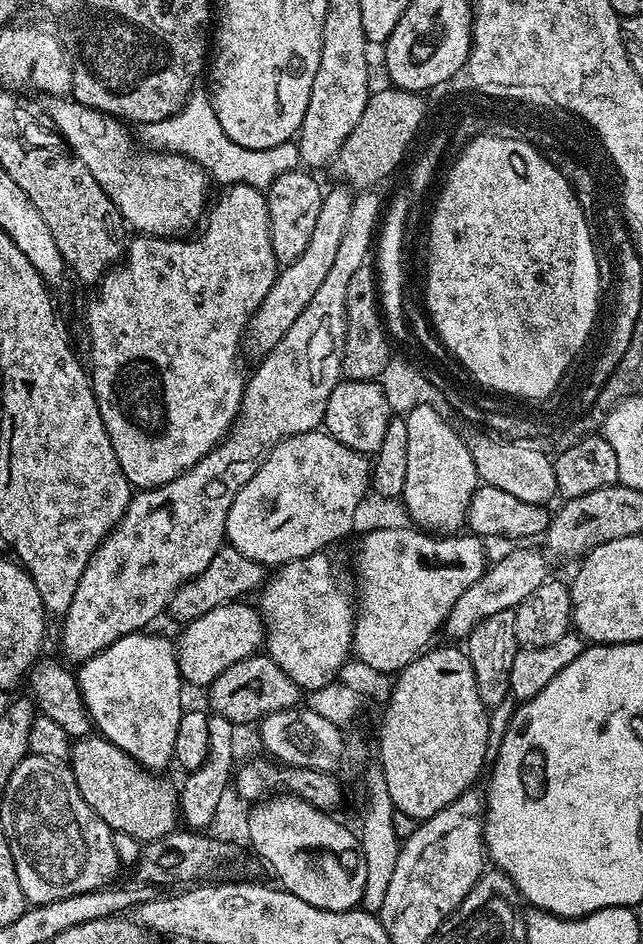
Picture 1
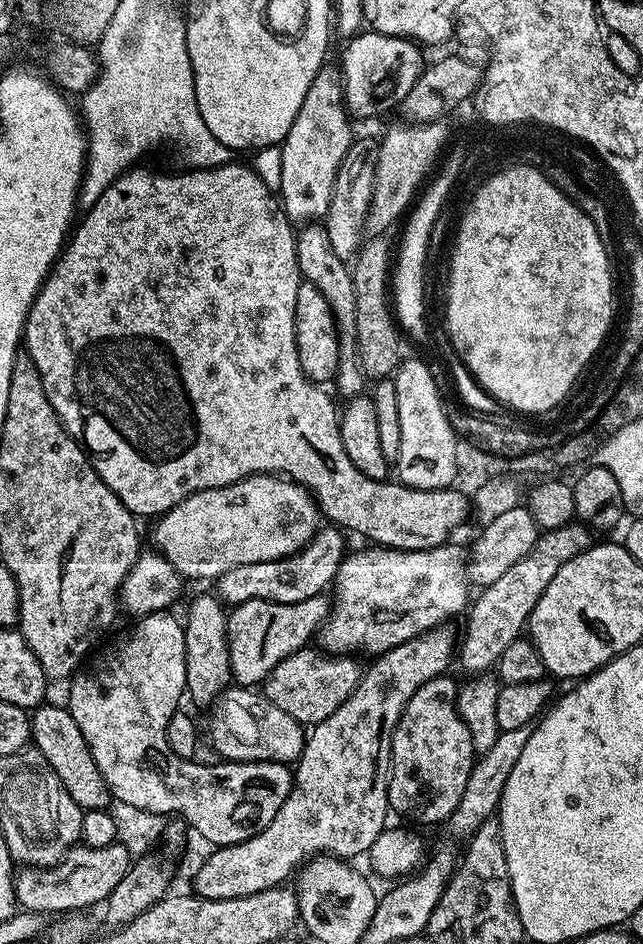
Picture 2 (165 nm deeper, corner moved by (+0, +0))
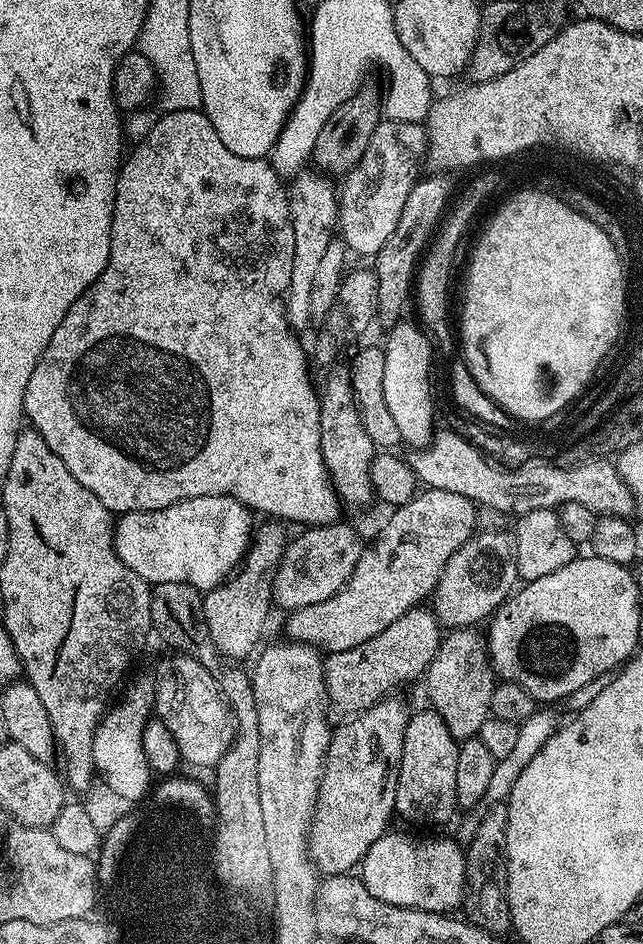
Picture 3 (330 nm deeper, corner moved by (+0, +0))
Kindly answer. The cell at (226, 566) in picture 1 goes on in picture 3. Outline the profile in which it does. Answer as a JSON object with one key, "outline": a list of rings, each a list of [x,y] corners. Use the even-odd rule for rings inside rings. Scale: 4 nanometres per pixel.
{"outline":[[[345,522],[324,524],[320,528],[308,528],[297,540],[289,539],[284,556],[272,577],[272,599],[275,607],[295,610],[326,602],[346,586],[362,551],[360,536]]]}

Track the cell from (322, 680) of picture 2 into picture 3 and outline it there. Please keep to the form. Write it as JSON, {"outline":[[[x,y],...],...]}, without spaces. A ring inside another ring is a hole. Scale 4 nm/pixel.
{"outline":[[[417,606],[407,612],[398,622],[386,626],[382,634],[370,638],[370,642],[362,642],[362,646],[354,646],[350,650],[333,652],[324,662],[324,684],[328,687],[328,703],[331,711],[341,712],[344,718],[358,716],[379,703],[380,700],[391,697],[395,688],[408,684],[427,673],[434,654],[440,648],[442,625],[436,619],[436,613],[424,606]]]}

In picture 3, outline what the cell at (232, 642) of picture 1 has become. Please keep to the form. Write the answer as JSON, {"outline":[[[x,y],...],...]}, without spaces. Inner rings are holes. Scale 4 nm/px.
{"outline":[[[433,488],[421,491],[411,502],[391,513],[388,525],[377,534],[376,541],[361,551],[358,566],[354,566],[354,574],[350,574],[341,592],[334,594],[326,602],[295,609],[289,615],[292,617],[288,620],[287,639],[296,640],[299,644],[311,644],[312,647],[331,654],[362,646],[362,642],[370,642],[370,638],[382,634],[386,626],[398,622],[398,618],[423,605],[435,592],[446,562],[450,562],[452,555],[467,540],[471,540],[477,531],[476,512],[478,513],[478,505],[470,498],[462,498],[462,494],[450,494],[450,490]]]}

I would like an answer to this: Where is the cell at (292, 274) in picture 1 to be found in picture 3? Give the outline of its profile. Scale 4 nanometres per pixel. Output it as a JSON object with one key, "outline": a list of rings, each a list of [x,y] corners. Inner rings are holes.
{"outline":[[[387,118],[381,119],[374,130],[374,138],[370,138],[370,146],[366,146],[366,154],[358,162],[358,166],[343,179],[344,189],[338,192],[338,236],[343,240],[349,253],[375,258],[390,242],[398,220],[402,218],[402,208],[410,198],[412,187],[416,185],[420,164],[425,163],[428,154],[428,131],[423,123],[411,124]]]}

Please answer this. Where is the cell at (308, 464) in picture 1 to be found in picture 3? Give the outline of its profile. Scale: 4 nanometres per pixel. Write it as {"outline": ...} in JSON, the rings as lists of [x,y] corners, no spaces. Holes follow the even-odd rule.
{"outline":[[[203,496],[157,512],[126,512],[115,521],[112,546],[118,558],[149,585],[186,582],[201,590],[218,587],[241,566],[252,541],[252,509],[229,496]]]}

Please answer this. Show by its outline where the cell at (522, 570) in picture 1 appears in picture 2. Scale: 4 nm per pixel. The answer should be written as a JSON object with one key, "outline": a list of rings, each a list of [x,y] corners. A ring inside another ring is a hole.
{"outline":[[[441,626],[439,628],[431,628],[428,632],[423,632],[420,636],[410,638],[406,642],[402,642],[398,646],[394,646],[388,652],[381,652],[375,657],[376,660],[372,665],[363,669],[360,681],[356,689],[350,694],[350,698],[346,698],[346,702],[342,702],[342,706],[338,706],[338,710],[334,710],[334,714],[330,714],[330,718],[326,718],[322,722],[318,722],[307,733],[304,741],[304,749],[300,755],[300,759],[294,764],[294,783],[290,794],[286,798],[286,802],[282,802],[282,806],[278,810],[278,814],[274,814],[274,822],[270,822],[270,826],[266,826],[258,834],[254,834],[246,842],[241,844],[225,844],[212,850],[212,853],[204,860],[204,865],[196,874],[195,895],[201,900],[229,900],[230,898],[242,898],[243,896],[253,896],[262,890],[270,890],[271,888],[283,885],[288,875],[291,877],[309,858],[315,858],[321,854],[325,856],[334,856],[337,858],[352,858],[348,856],[361,856],[367,853],[372,847],[372,843],[378,838],[378,834],[383,832],[386,827],[384,819],[390,816],[388,807],[388,775],[392,773],[392,735],[398,726],[398,722],[402,718],[402,714],[406,710],[406,706],[410,702],[410,698],[414,698],[414,690],[418,690],[418,686],[422,686],[426,682],[430,682],[435,676],[443,676],[449,671],[448,663],[453,663],[454,653],[458,648],[458,632],[452,629],[452,626]]]}

